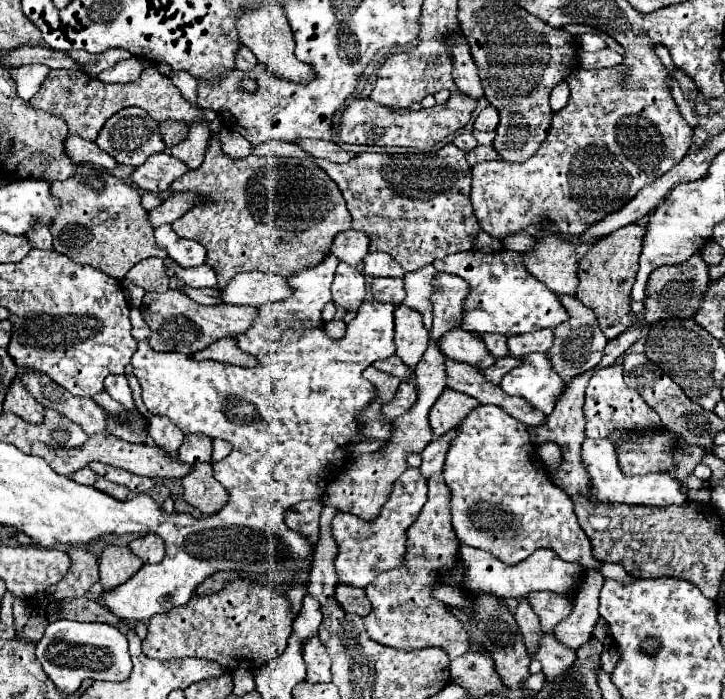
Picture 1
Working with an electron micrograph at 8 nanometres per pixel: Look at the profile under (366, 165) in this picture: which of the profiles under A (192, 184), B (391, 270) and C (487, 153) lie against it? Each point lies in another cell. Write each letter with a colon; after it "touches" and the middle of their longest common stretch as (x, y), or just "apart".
A: touches (322, 170)
B: touches (392, 258)
C: touches (467, 160)

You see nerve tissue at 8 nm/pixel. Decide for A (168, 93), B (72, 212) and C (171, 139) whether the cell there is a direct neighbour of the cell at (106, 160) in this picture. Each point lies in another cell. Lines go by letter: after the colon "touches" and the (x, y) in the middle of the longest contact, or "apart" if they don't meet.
A: touches (81, 137)
B: touches (84, 163)
C: apart

